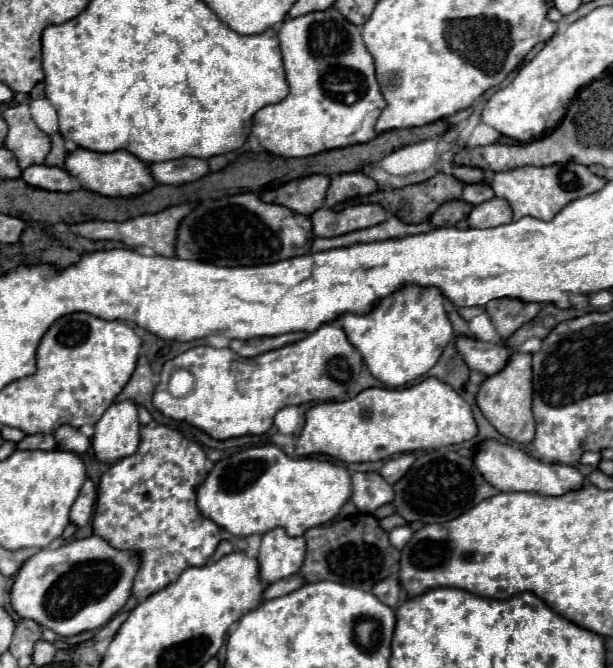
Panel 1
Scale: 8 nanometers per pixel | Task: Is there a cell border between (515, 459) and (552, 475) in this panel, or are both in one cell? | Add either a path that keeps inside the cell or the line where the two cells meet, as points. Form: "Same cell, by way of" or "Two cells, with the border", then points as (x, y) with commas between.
Same cell, by way of (534, 466)

